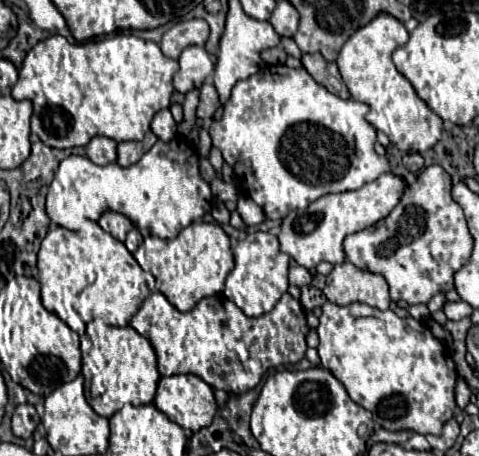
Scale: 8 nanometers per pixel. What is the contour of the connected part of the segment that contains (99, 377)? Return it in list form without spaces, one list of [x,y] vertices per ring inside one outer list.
[[[93,320],[87,326],[87,332],[81,338],[81,344],[83,344],[81,374],[85,378],[85,398],[99,416],[105,416],[105,418],[113,416],[115,402],[119,406],[125,406],[125,404],[141,406],[141,404],[153,402],[155,388],[161,376],[157,370],[155,350],[147,338],[143,338],[131,326],[119,328],[119,326],[109,326],[101,320]]]

